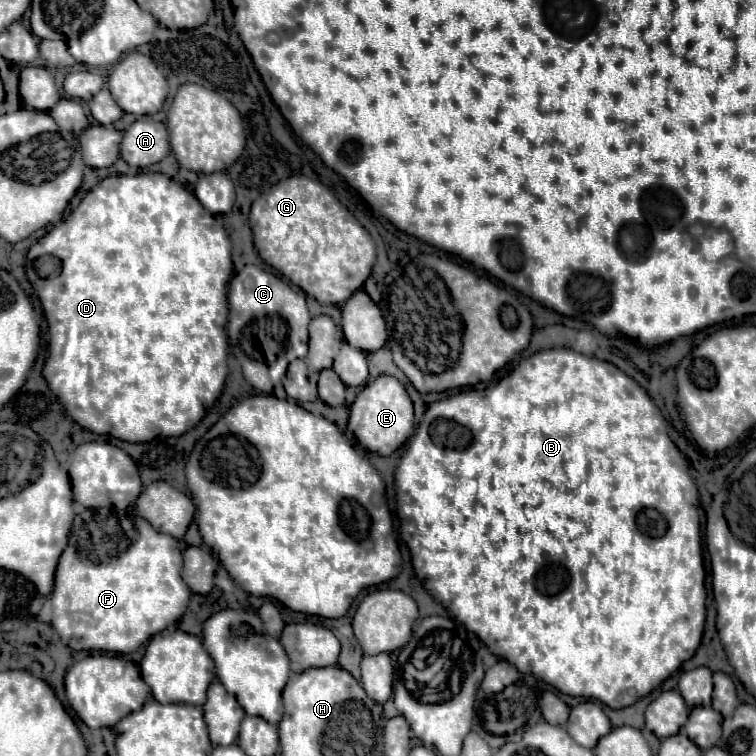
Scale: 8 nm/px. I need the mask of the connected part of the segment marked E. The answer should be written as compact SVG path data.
M390 375L376 377L370 381L358 395L350 407L348 429L356 435L356 439L372 453L392 455L414 431L414 409L412 399L408 397L402 383L398 383Z

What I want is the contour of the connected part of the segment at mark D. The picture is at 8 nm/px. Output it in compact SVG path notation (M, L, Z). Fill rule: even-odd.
M138 173L138 175L110 175L102 179L96 187L88 191L88 195L80 201L80 205L70 213L68 219L64 219L60 225L56 225L52 231L48 231L36 247L50 249L50 255L62 257L62 273L56 279L44 279L36 281L36 293L42 301L44 315L48 321L48 335L50 335L50 347L48 347L48 359L44 365L44 379L50 387L50 391L62 401L68 415L84 429L100 435L112 435L116 439L128 441L128 443L146 443L154 437L178 437L192 427L198 425L198 421L204 417L204 413L216 403L222 387L225 386L228 367L226 367L226 319L228 319L228 301L226 301L226 285L230 282L234 267L230 259L230 239L224 231L224 227L218 223L218 219L210 217L200 201L178 185L174 179L162 175L162 173Z

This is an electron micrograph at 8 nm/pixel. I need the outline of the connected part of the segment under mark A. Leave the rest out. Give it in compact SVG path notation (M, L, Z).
M134 121L122 139L120 155L132 167L148 167L170 153L168 131L160 121Z

